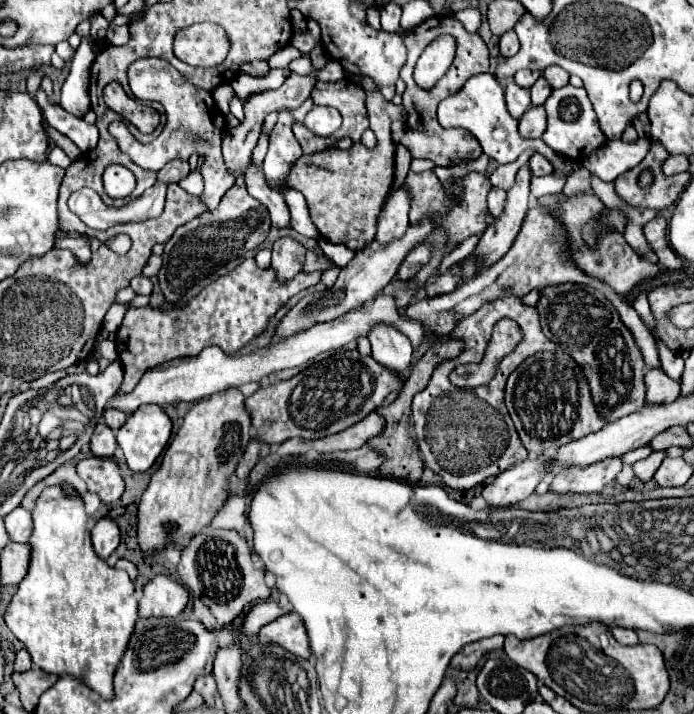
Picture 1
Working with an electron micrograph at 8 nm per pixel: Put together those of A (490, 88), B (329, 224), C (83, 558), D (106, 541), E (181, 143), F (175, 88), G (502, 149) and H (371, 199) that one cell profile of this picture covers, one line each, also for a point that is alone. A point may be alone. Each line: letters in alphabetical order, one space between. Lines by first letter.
A G
B H
C
D
E F

